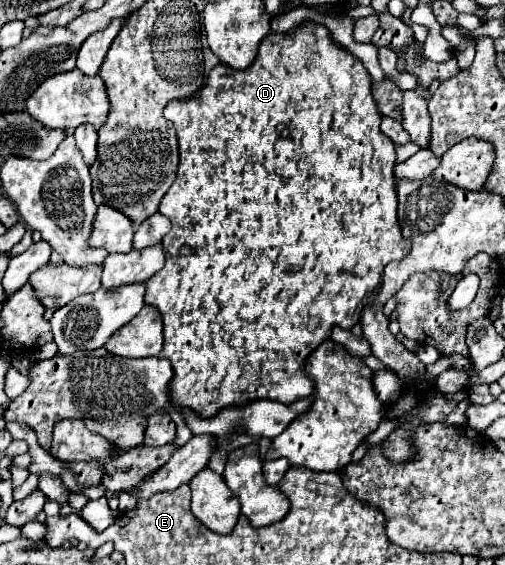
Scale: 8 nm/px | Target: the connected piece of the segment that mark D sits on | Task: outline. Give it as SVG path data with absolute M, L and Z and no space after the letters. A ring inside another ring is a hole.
M304 21L296 27L292 27L290 31L272 31L260 45L260 51L258 51L258 57L254 59L254 63L244 69L244 71L236 71L236 69L230 69L228 65L224 63L218 63L206 83L202 85L202 89L196 91L196 95L192 97L186 97L186 99L180 99L180 101L170 101L164 109L164 117L170 119L174 123L174 129L176 129L176 135L178 135L178 145L180 145L180 163L178 163L178 171L176 171L176 181L172 183L172 187L168 189L168 193L164 195L162 203L160 203L160 213L166 215L170 221L172 221L172 229L170 233L162 239L162 247L164 247L164 253L166 253L166 265L154 273L148 281L146 281L146 297L144 301L148 305L154 305L160 313L162 313L162 319L164 319L164 349L160 351L160 357L168 359L174 367L174 381L170 383L170 393L172 393L172 399L180 405L180 407L190 407L194 409L196 413L200 413L202 417L212 417L214 413L218 413L222 407L228 407L228 405L242 405L242 403L248 403L252 399L274 399L274 401L280 401L280 403L294 403L298 399L304 399L304 397L310 397L310 393L314 391L314 385L312 381L304 375L304 361L306 357L310 355L310 351L314 351L324 339L330 337L330 331L334 325L342 327L342 329L350 329L354 327L358 321L360 321L360 315L358 311L366 305L364 299L368 299L378 287L380 287L380 281L382 281L382 271L388 263L392 261L402 261L408 251L410 251L410 241L402 239L400 235L400 225L398 225L398 219L396 219L396 177L394 177L394 165L396 165L396 147L394 143L380 131L380 111L378 111L378 105L374 103L374 97L372 97L372 77L370 73L366 71L366 67L362 65L360 59L356 59L346 47L334 43L330 31L326 29L326 25L322 23L316 23L316 21Z

